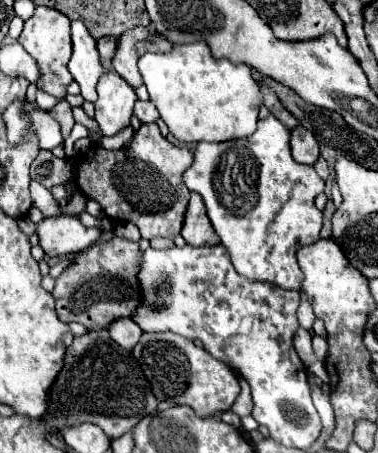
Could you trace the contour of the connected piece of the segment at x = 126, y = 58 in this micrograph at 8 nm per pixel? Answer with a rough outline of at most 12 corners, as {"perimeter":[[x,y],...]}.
{"perimeter":[[136,26],[118,38],[112,68],[142,86],[138,58],[168,52],[172,44],[150,28]]}

